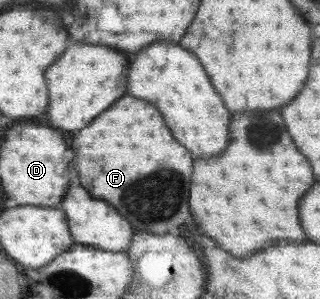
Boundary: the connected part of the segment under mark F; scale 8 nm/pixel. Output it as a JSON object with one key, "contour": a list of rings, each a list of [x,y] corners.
{"contour":[[[125,97],[121,103],[115,103],[101,115],[101,119],[95,119],[85,131],[79,131],[79,135],[73,137],[71,147],[75,151],[75,167],[79,171],[81,183],[93,191],[93,169],[95,169],[95,195],[97,199],[109,199],[125,219],[133,219],[133,227],[137,227],[137,233],[177,233],[187,225],[193,225],[193,217],[189,213],[189,185],[191,185],[191,171],[193,171],[193,157],[191,153],[175,141],[169,127],[163,123],[161,113],[147,101]]]}

